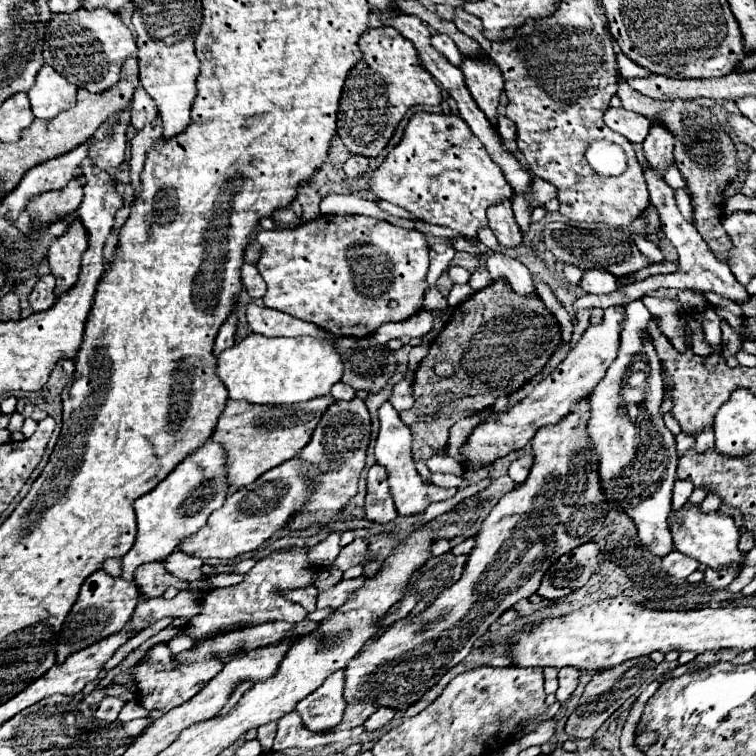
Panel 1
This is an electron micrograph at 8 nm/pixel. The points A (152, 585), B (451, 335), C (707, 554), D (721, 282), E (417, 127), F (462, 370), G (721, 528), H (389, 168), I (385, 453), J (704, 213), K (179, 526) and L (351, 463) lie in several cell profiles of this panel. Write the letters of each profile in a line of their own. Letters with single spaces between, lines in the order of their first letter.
A
B F
C G
D
E H
I
J
K
L

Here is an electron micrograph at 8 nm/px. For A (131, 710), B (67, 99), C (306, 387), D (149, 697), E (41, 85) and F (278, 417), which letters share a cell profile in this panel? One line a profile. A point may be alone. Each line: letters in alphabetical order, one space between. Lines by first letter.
A
B E
C
D
F

